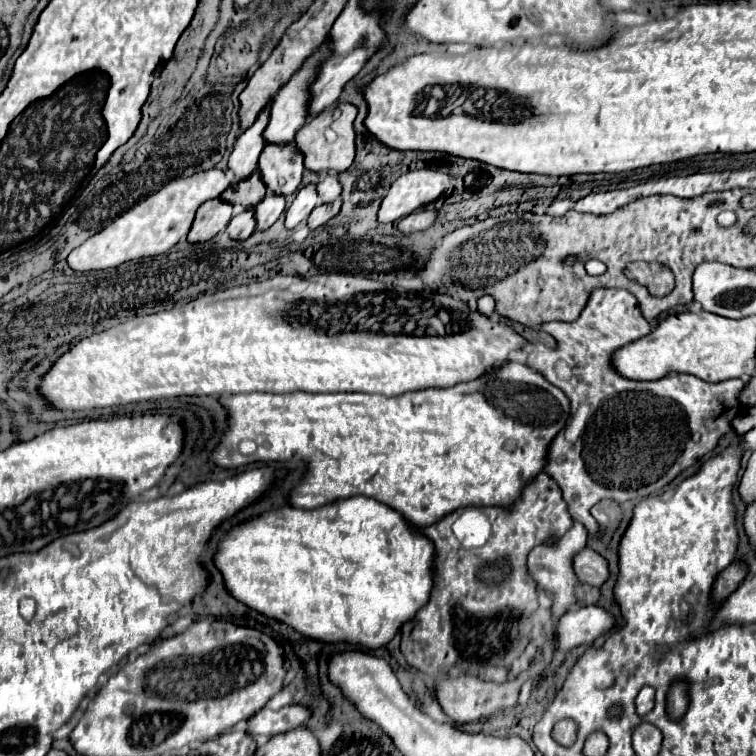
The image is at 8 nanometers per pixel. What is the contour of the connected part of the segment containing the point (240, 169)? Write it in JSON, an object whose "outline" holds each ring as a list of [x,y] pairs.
{"outline":[[[269,105],[263,107],[255,123],[247,131],[243,131],[235,141],[235,147],[229,155],[229,169],[235,173],[237,179],[249,177],[257,167],[257,159],[265,147],[263,127],[267,127],[267,111],[271,111]]]}

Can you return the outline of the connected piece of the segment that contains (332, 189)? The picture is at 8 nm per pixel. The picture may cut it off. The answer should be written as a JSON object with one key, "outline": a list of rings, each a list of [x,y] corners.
{"outline":[[[327,175],[323,181],[317,183],[317,193],[323,203],[335,201],[341,195],[341,191],[343,191],[343,187],[341,187],[337,175]]]}

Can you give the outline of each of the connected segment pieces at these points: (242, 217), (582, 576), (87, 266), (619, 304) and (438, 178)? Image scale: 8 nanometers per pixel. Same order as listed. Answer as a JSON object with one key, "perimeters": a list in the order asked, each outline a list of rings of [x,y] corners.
{"perimeters":[[[[247,207],[235,215],[227,227],[231,239],[247,239],[255,231],[255,209]]],[[[589,547],[575,555],[573,567],[575,567],[577,579],[585,581],[593,587],[601,587],[611,575],[609,573],[609,563],[605,561],[605,557],[601,557],[597,551],[593,551]]],[[[209,169],[195,173],[187,179],[175,179],[165,185],[161,191],[153,193],[131,211],[117,217],[97,235],[89,237],[83,245],[73,249],[67,257],[67,263],[73,271],[93,271],[93,269],[111,269],[125,261],[153,257],[169,251],[187,235],[195,219],[195,211],[201,203],[219,197],[229,185],[229,177],[221,169]]],[[[595,289],[591,299],[577,321],[561,323],[551,321],[543,325],[543,331],[551,333],[557,339],[557,349],[545,353],[531,353],[527,365],[543,373],[553,385],[565,391],[571,399],[571,407],[579,407],[587,403],[591,407],[591,417],[579,441],[571,443],[559,433],[549,449],[549,465],[545,473],[549,473],[563,491],[563,499],[569,505],[569,513],[575,521],[583,523],[589,537],[597,539],[603,535],[601,525],[593,519],[589,509],[603,497],[647,497],[663,487],[667,487],[677,475],[687,471],[691,465],[701,461],[707,453],[711,453],[723,435],[733,431],[733,419],[745,409],[739,403],[739,395],[743,393],[743,379],[729,379],[723,383],[705,383],[695,375],[687,373],[671,373],[659,381],[633,381],[619,375],[611,363],[611,355],[627,345],[637,341],[639,337],[651,331],[649,321],[641,317],[639,303],[633,293],[625,289]]],[[[415,169],[403,173],[389,189],[387,197],[379,209],[381,223],[395,223],[413,211],[437,201],[443,193],[449,191],[449,175],[431,171],[431,169]]]]}

